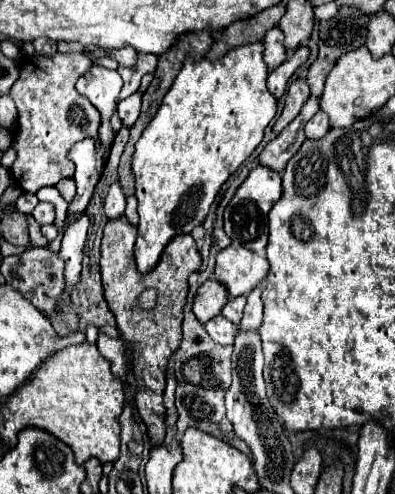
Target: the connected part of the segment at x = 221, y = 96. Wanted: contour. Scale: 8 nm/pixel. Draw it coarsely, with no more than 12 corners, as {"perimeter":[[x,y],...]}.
{"perimeter":[[261,43],[185,61],[133,153],[135,263],[205,221],[277,111]]}

